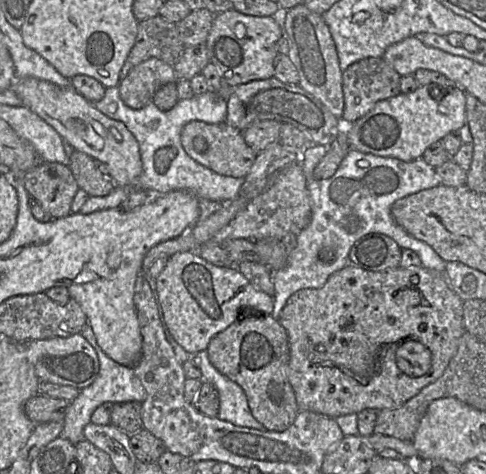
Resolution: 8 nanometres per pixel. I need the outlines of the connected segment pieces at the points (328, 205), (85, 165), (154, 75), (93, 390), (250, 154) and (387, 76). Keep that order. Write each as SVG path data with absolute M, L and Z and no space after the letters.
M312 144L303 151L302 157L299 159L308 182L312 217L309 225L297 236L296 247L291 252L285 267L272 274L274 308L271 317L277 321L280 312L291 295L302 289L319 289L323 287L332 273L342 269L349 263L348 257L352 245L359 238L369 233L385 234L392 238L402 249L406 248L415 251L422 261L422 266L428 269L440 273L444 273L445 270L446 262L438 253L427 243L407 233L394 221L391 215L391 207L395 201L441 184L441 179L435 168L421 158L403 161L351 149L333 176L323 180L315 179L313 171L328 150L329 145Z
M73 149L68 166L79 188L85 190L89 196L106 196L116 186L112 179L95 167L94 158L84 152Z
M149 58L121 79L118 85L120 97L127 106L140 109L153 101L162 85L177 80L172 66L157 58Z
M88 323L83 327L80 334L96 351L99 359L100 369L94 382L80 390L78 396L72 402L70 402L66 409L63 420L63 430L59 437L69 440L74 445L84 439L83 429L90 422L91 416L98 406L106 402L142 403L147 398L147 392L138 377L134 374L133 368L123 366L109 358L98 345L94 332Z
M198 120L190 121L182 128L181 143L186 153L196 162L225 176L245 177L248 175L257 154L246 143L242 131L227 121L217 124Z
M369 57L351 64L342 72L342 89L344 95L343 124L351 124L366 115L375 104L397 96L400 90L400 74L382 57Z

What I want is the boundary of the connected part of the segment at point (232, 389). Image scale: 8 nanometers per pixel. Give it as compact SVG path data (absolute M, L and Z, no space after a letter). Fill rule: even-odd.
M159 301L160 321L167 335L168 342L174 350L175 357L180 364L183 364L190 358L194 358L199 364L202 379L205 382L211 383L218 391L220 406L217 418L227 421L235 426L247 427L261 431L267 431L251 414L247 397L242 388L220 374L210 363L206 351L199 352L195 355L187 353L168 333L162 307Z

